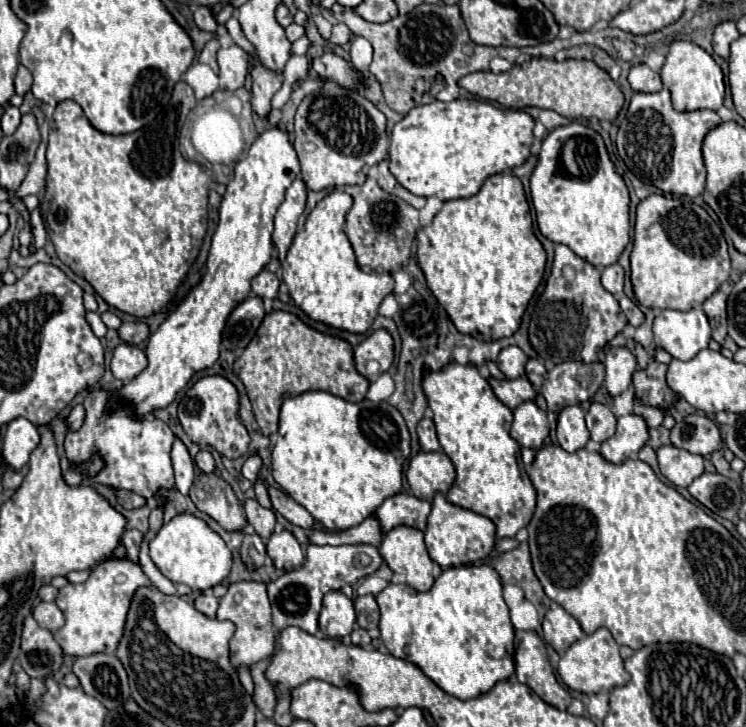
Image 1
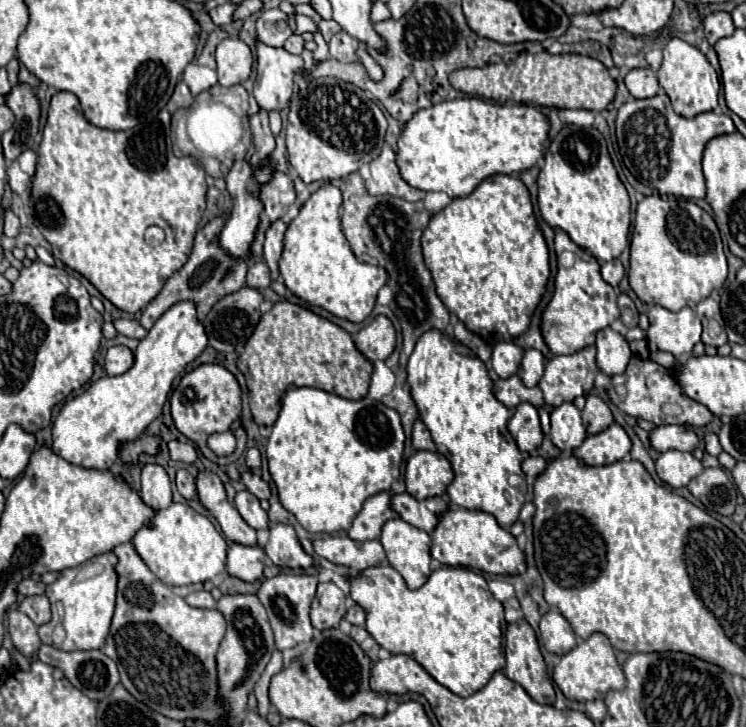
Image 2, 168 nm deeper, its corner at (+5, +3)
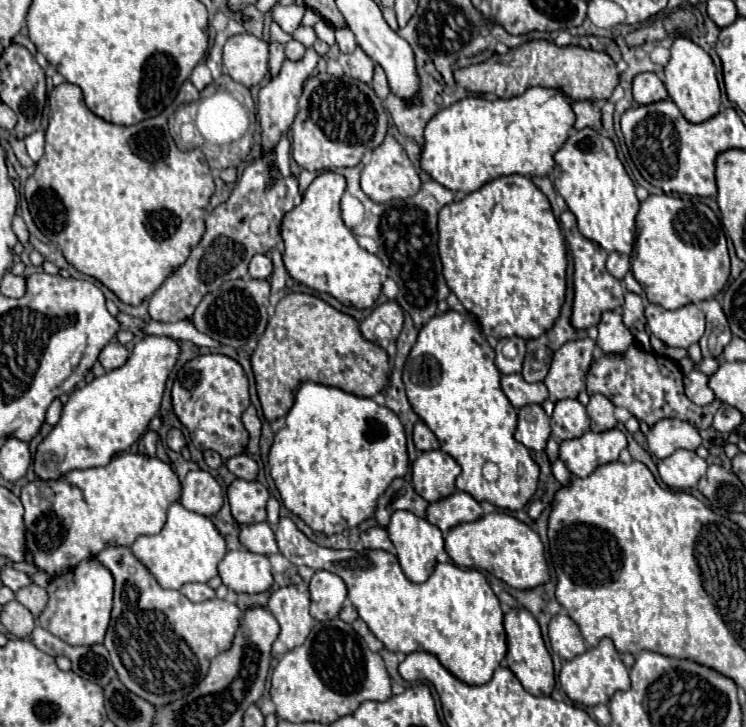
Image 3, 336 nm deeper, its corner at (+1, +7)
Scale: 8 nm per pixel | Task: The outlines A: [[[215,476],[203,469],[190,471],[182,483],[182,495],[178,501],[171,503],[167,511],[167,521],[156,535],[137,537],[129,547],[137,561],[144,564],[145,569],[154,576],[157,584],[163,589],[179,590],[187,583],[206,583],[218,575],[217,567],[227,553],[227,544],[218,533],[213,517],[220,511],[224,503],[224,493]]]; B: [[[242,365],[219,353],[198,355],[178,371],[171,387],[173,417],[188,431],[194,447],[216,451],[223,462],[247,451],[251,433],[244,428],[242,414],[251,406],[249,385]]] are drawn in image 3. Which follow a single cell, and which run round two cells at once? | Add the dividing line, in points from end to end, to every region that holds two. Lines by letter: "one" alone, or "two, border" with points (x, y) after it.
A: two, border (179, 499), (190, 510), (199, 512), (212, 520)
B: one

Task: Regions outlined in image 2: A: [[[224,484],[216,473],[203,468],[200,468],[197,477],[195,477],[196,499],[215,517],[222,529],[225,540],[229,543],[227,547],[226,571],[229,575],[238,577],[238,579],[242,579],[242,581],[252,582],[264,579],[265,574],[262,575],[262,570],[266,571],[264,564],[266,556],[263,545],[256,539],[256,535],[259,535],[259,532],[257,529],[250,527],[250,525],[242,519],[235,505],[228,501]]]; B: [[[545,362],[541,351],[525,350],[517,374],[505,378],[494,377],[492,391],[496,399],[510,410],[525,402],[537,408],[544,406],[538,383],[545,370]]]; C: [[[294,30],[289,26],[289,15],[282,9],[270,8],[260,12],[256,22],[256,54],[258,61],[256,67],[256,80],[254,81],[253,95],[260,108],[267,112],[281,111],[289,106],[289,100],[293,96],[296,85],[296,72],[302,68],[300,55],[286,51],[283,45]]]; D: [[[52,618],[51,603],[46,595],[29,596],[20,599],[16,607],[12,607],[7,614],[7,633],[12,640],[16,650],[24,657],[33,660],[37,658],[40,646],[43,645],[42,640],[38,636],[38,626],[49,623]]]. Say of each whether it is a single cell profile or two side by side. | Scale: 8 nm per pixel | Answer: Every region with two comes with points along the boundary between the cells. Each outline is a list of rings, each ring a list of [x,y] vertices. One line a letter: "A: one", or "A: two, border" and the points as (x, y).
A: two, border (229, 543), (231, 541), (244, 544), (258, 543)
B: two, border (517, 373), (517, 376), (527, 386), (537, 386)
C: two, border (256, 36), (272, 46), (282, 46)
D: two, border (16, 606), (26, 615), (37, 626)

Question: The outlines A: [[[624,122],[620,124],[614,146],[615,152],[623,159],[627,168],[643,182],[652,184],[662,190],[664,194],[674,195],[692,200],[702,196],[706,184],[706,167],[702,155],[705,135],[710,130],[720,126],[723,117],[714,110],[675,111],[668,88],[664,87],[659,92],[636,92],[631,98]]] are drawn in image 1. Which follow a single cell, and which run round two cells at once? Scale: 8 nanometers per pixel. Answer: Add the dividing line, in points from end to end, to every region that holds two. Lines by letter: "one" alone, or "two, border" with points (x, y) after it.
A: one

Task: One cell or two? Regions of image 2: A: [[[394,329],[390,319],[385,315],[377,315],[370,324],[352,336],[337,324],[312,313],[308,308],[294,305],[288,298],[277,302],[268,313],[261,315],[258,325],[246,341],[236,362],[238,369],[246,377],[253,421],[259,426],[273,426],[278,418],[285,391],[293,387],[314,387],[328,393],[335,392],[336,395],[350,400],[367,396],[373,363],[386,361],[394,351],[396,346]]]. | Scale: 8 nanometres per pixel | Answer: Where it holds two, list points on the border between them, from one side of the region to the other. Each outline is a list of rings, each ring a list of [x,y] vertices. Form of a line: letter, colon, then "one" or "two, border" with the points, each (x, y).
A: two, border (353, 336), (353, 344), (372, 364)

